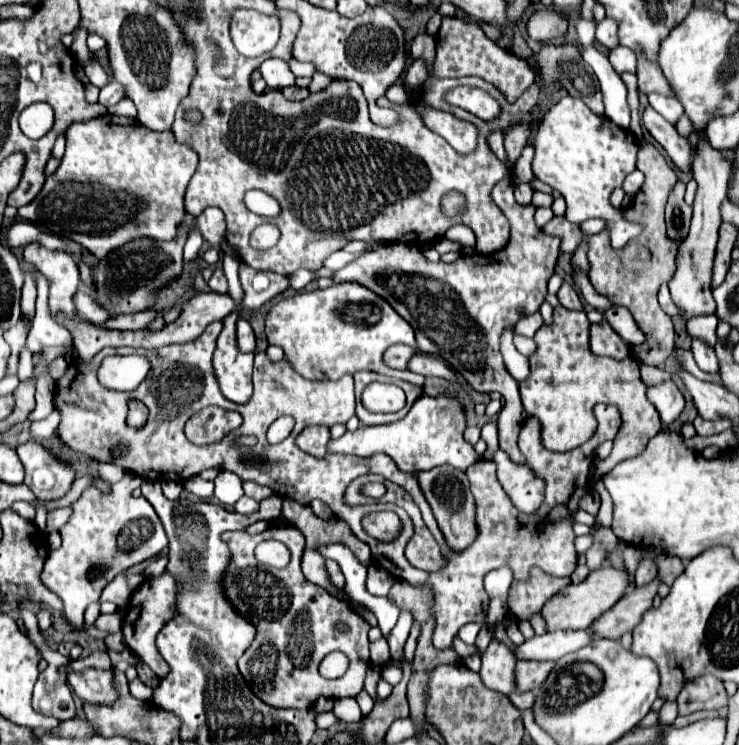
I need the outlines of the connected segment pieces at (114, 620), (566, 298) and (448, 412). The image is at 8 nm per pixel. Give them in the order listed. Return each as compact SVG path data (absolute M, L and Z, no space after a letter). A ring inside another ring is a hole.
M116 611L112 614L100 614L95 621L95 626L109 634L117 633L122 629L124 616L120 611Z
M563 283L563 287L559 289L557 297L559 297L559 303L561 303L565 309L571 309L571 311L583 311L583 303L581 303L577 291L573 289L573 285Z
M441 393L439 399L421 395L403 419L389 425L377 425L377 427L361 425L355 433L347 431L341 439L331 439L327 443L327 451L361 455L361 457L385 453L397 463L401 471L411 471L411 473L429 471L439 465L453 465L465 471L469 465L473 465L481 457L475 453L473 445L469 445L463 439L463 431L465 431L465 415L459 403L451 401L447 393Z

